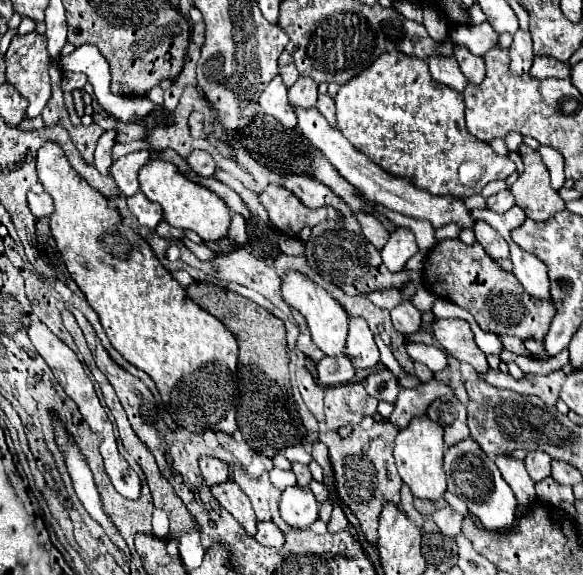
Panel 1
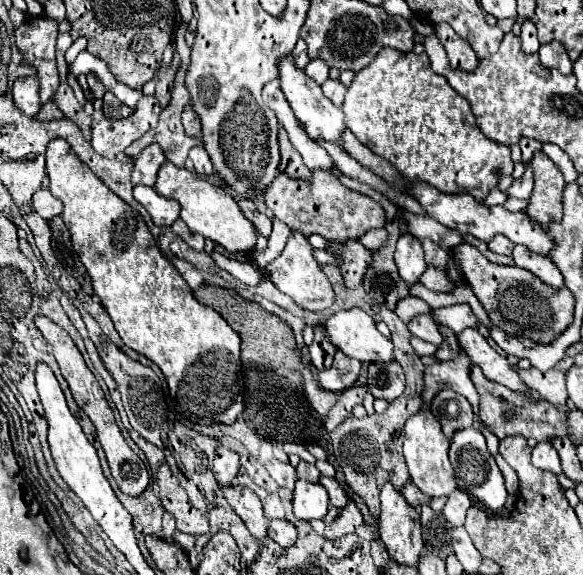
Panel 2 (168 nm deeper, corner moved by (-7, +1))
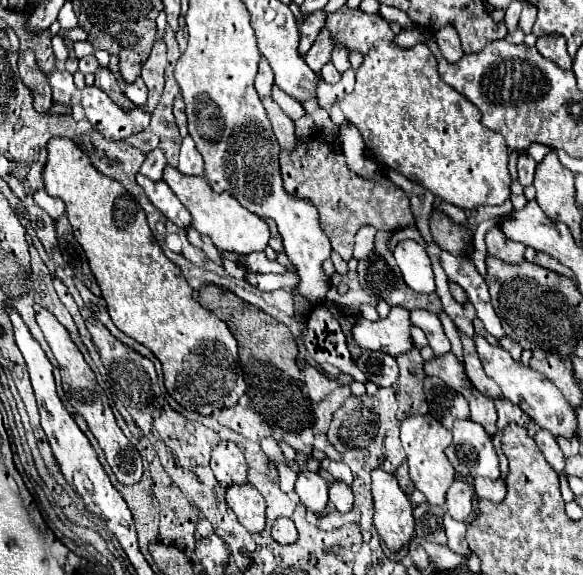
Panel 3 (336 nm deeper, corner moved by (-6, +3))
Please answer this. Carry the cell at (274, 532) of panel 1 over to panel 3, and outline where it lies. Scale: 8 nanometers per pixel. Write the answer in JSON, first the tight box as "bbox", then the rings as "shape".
{"bbox":[272,518,298,544],"shape":[[[276,518],[274,526],[272,526],[272,538],[278,544],[294,544],[298,540],[298,532],[296,526],[290,518]]]}

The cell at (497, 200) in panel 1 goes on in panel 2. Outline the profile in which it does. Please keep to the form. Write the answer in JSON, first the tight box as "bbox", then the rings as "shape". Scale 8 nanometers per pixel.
{"bbox":[507,166,533,200],"shape":[[[527,166],[523,178],[519,178],[519,180],[515,180],[515,182],[511,184],[511,188],[507,190],[507,196],[521,200],[521,198],[529,198],[529,196],[531,196],[531,190],[533,190],[533,172],[531,172],[531,168]]]}

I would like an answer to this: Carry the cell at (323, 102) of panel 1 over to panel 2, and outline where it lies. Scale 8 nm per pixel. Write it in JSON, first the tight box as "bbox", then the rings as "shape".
{"bbox":[323,80,347,106],"shape":[[[327,80],[323,88],[323,94],[335,104],[335,106],[341,106],[343,104],[343,96],[347,92],[347,86],[343,86],[339,80]]]}

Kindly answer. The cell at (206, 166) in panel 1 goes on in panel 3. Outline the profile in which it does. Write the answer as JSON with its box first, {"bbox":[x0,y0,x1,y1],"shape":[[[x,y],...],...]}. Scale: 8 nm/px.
{"bbox":[178,136,204,176],"shape":[[[186,136],[186,138],[182,140],[178,170],[180,170],[182,174],[188,174],[188,176],[202,176],[202,174],[204,174],[202,156],[200,156],[200,152],[196,150],[194,140],[192,140],[190,136]]]}

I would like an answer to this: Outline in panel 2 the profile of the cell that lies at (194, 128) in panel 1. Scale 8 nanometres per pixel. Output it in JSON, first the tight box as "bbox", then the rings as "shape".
{"bbox":[181,106,201,136],"shape":[[[187,106],[187,108],[183,110],[181,122],[183,122],[183,128],[185,128],[185,132],[187,132],[189,136],[199,136],[199,134],[201,134],[201,122],[199,122],[199,118],[197,118],[197,112],[195,112],[191,106]]]}

